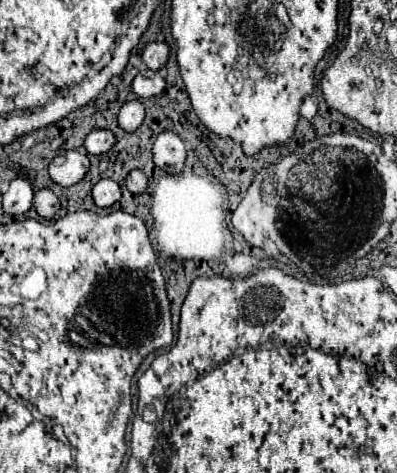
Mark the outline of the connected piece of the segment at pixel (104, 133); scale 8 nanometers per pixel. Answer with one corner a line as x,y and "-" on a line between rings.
93,129
87,137
85,137
85,149
91,155
101,155
107,153
113,145
117,143
117,137
113,135
113,131
109,129

